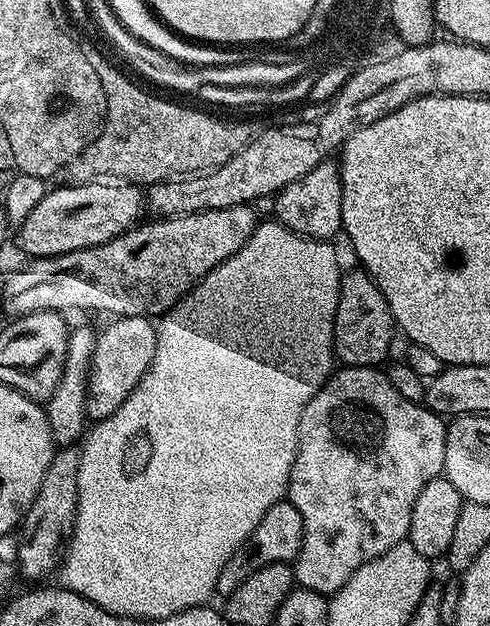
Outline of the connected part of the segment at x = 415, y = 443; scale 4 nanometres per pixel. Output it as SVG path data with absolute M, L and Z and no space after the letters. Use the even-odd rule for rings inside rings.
M343 366L336 369L326 384L305 404L305 412L301 412L299 431L297 432L297 452L291 469L291 479L287 485L287 498L301 512L303 521L303 543L301 552L293 563L296 583L302 589L312 590L324 596L332 596L337 593L347 580L362 565L369 564L375 557L389 552L391 548L404 541L409 532L409 520L413 516L413 504L417 504L417 496L421 496L421 488L429 484L429 480L440 477L443 474L445 464L445 440L447 439L448 423L440 415L427 409L426 405L405 400L393 384L389 384L386 373L374 366Z

